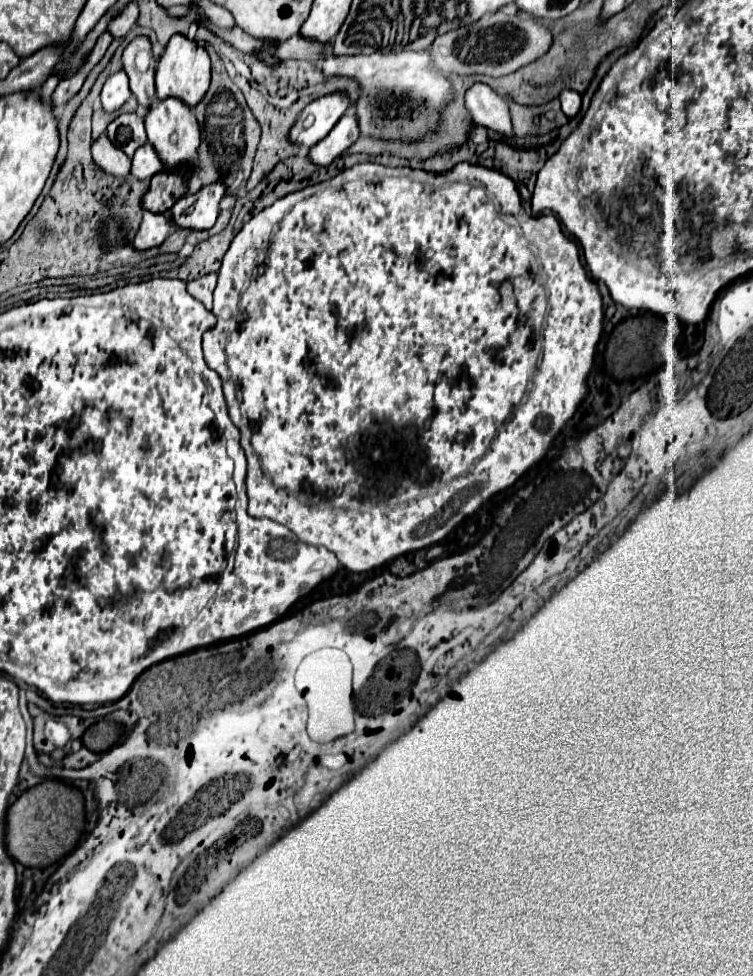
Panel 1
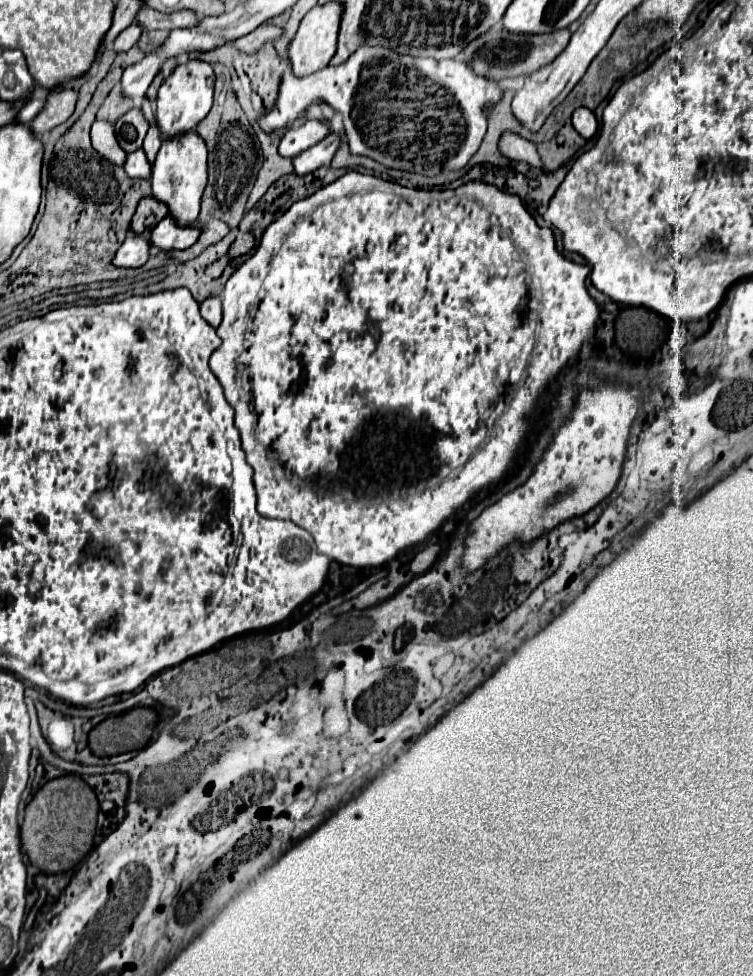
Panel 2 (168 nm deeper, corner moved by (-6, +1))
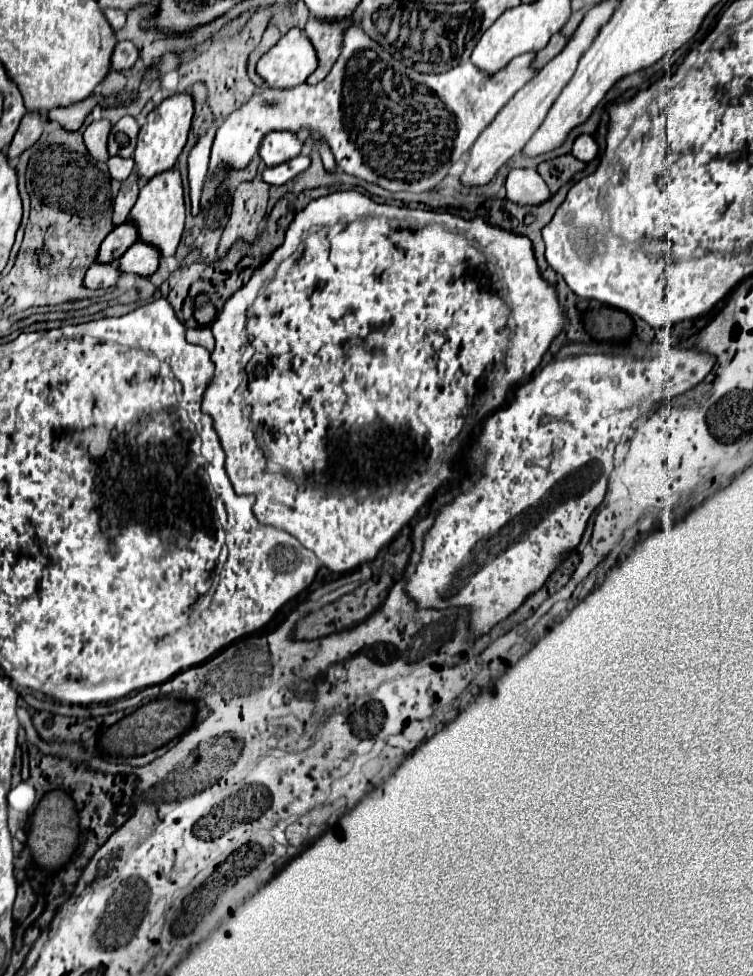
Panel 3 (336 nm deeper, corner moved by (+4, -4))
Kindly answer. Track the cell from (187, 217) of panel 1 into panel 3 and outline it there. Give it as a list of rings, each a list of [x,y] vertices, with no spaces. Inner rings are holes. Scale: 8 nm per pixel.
[[[136,241],[124,253],[124,257],[120,257],[118,269],[120,273],[134,273],[140,277],[150,277],[158,269],[158,263],[160,263],[158,249],[154,249],[152,245],[142,245],[142,241]]]

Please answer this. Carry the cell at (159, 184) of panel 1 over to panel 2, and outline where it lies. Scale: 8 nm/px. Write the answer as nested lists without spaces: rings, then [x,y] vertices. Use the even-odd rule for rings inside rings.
[[[146,196],[140,200],[130,228],[138,234],[150,232],[166,214],[168,214],[168,208],[164,208],[164,204],[160,204],[160,200],[152,200],[152,196]]]

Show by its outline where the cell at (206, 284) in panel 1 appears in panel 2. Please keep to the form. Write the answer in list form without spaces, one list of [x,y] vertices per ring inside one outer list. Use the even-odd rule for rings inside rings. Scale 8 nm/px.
[[[208,296],[208,300],[204,300],[200,304],[200,312],[202,318],[212,324],[214,328],[218,328],[220,320],[222,320],[222,306],[220,306],[220,296]]]

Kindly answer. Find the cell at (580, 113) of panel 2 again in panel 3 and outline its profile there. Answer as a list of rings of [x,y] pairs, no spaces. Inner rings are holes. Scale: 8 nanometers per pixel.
[[[580,135],[576,141],[574,141],[574,147],[572,147],[572,155],[584,163],[590,163],[598,157],[598,143],[590,137],[590,135]]]

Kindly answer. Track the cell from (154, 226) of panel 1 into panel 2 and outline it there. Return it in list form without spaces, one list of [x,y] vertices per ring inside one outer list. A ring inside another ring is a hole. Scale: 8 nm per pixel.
[[[134,234],[132,238],[124,240],[124,244],[118,248],[112,262],[116,266],[124,266],[124,268],[138,268],[148,260],[148,252],[150,252],[148,236]]]

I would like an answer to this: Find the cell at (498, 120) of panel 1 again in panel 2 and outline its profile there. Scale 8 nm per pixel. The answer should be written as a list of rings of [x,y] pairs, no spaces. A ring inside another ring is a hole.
[[[510,130],[502,132],[502,136],[498,140],[498,148],[510,160],[530,164],[530,168],[542,168],[542,162],[540,162],[540,156],[536,152],[536,146],[530,140],[526,140],[524,136],[516,134],[516,132],[510,132]]]

